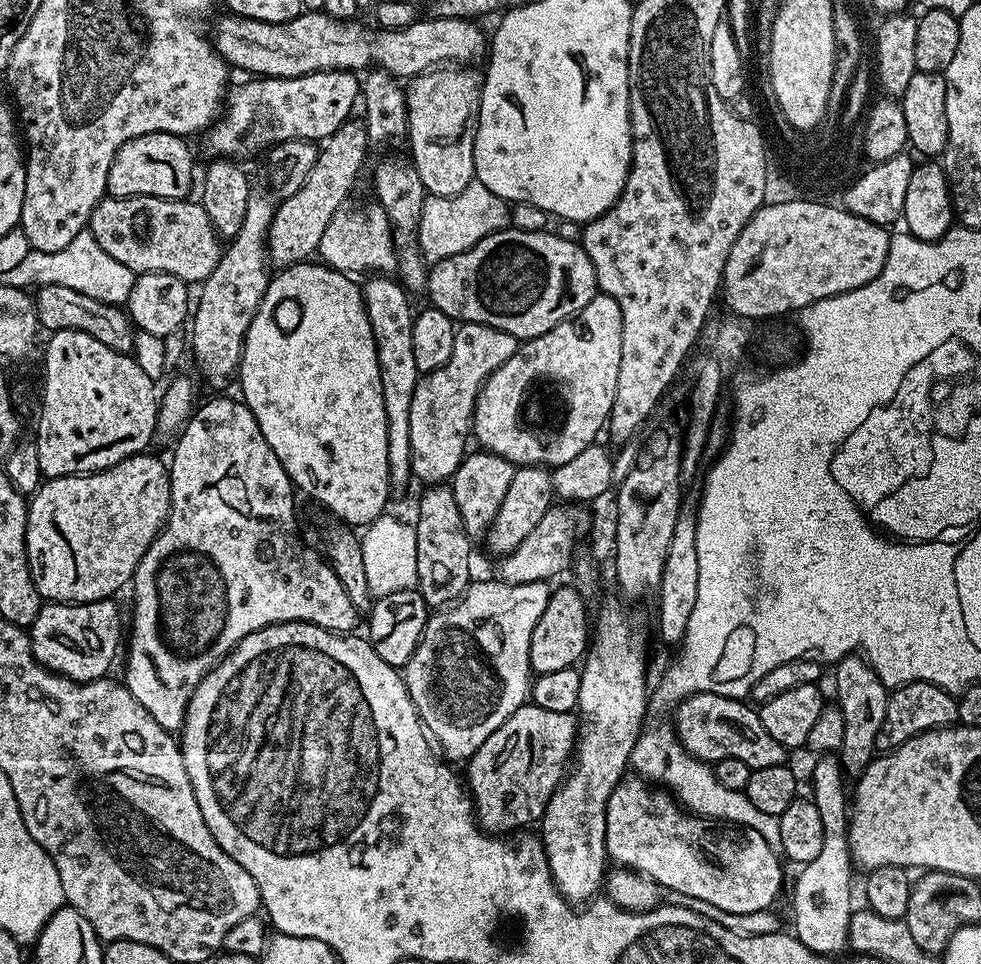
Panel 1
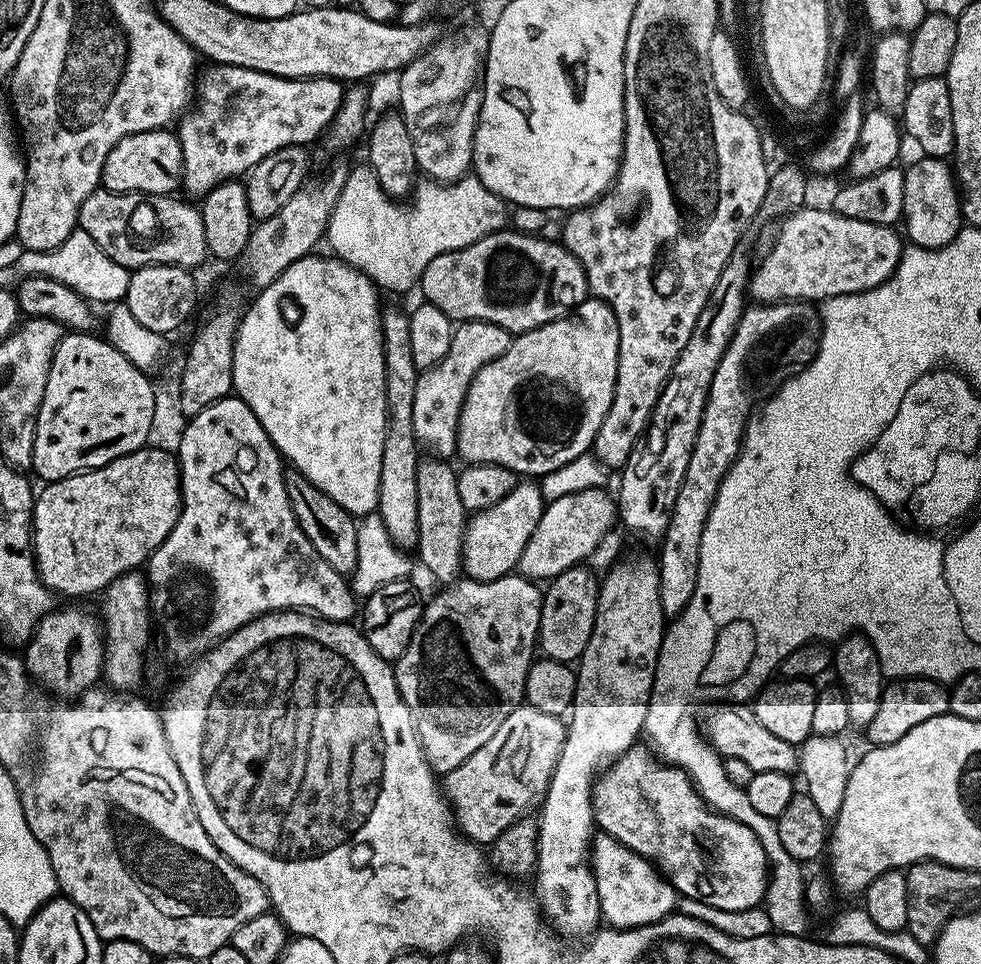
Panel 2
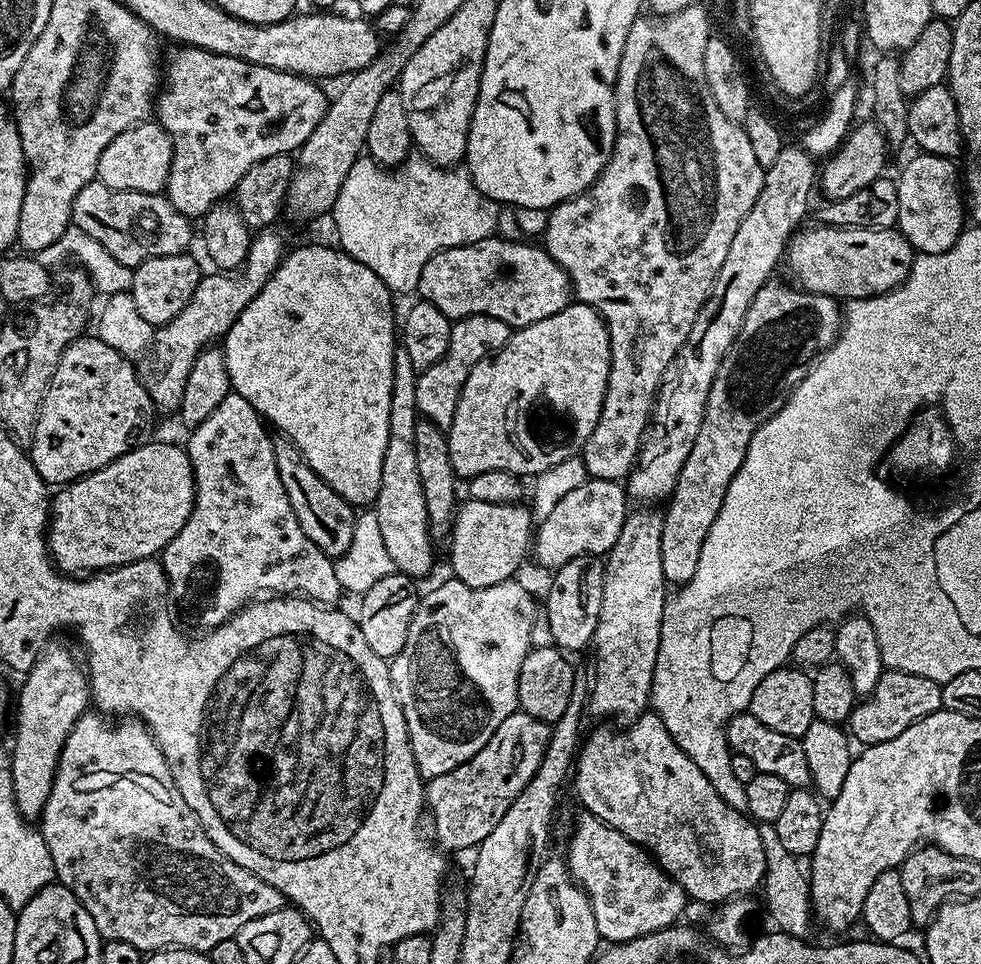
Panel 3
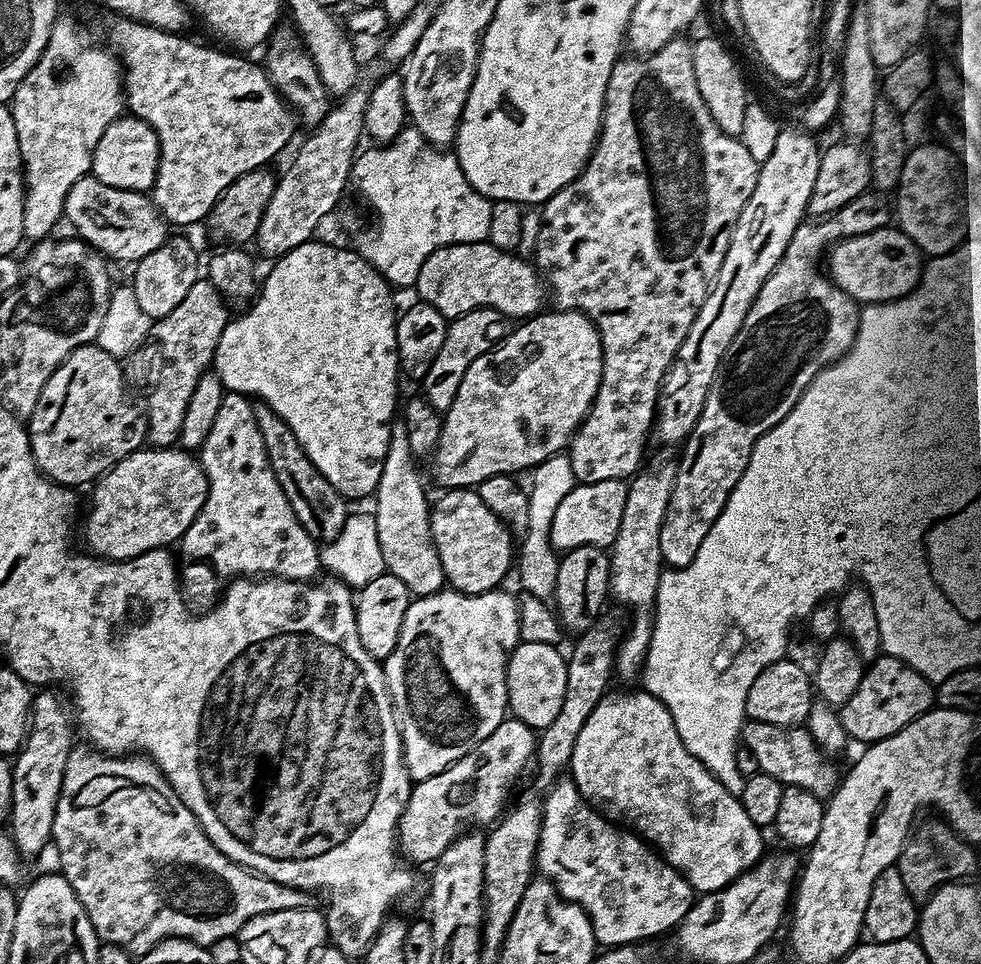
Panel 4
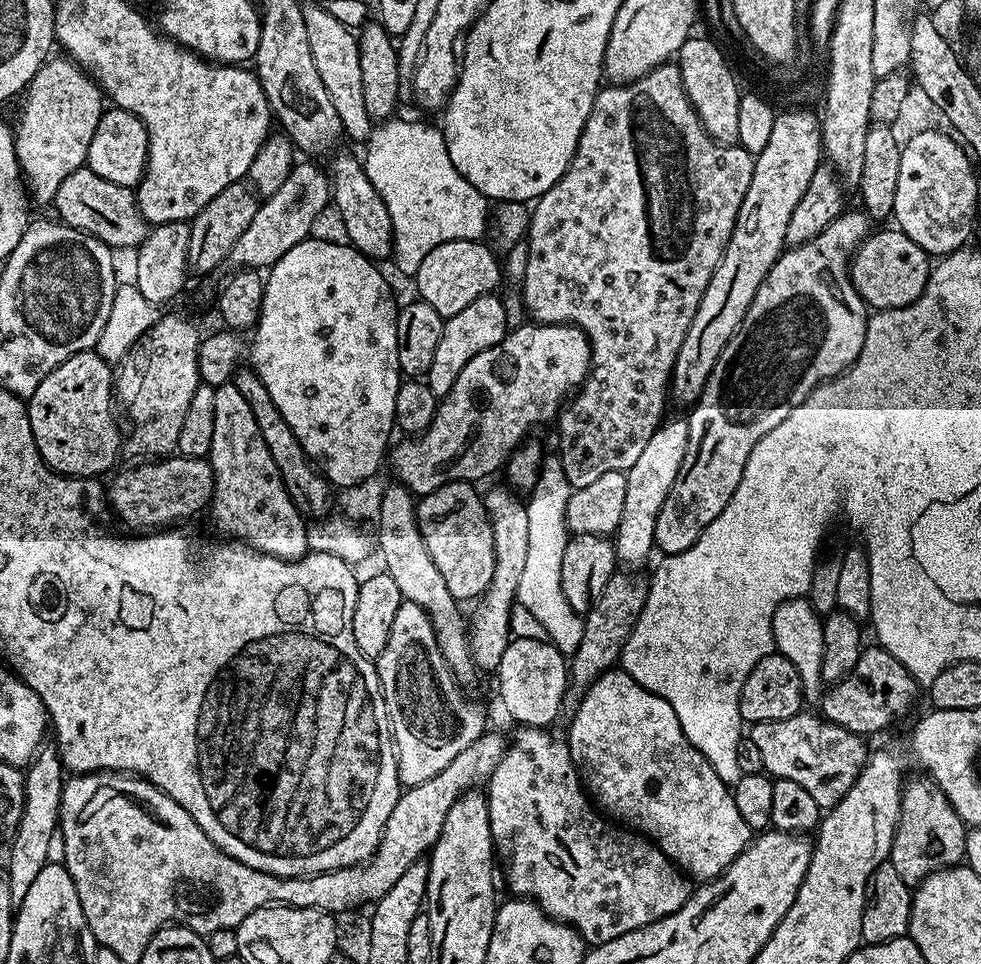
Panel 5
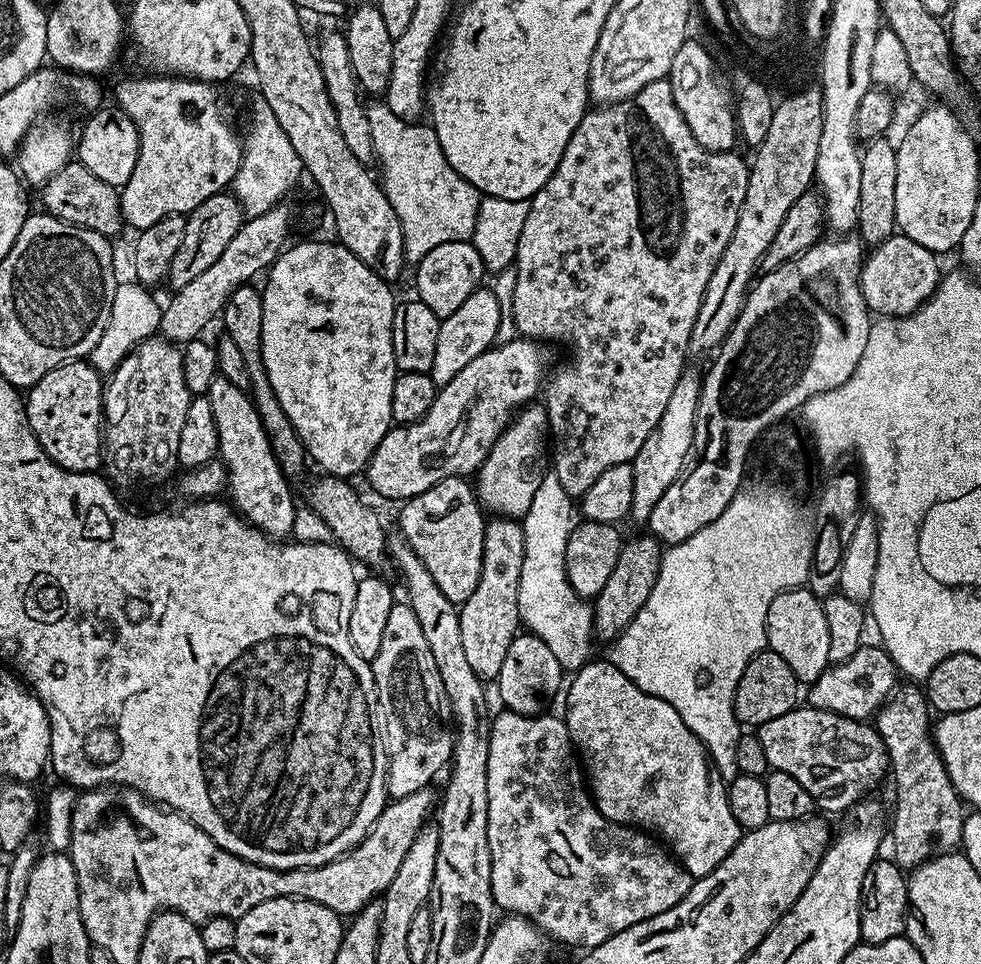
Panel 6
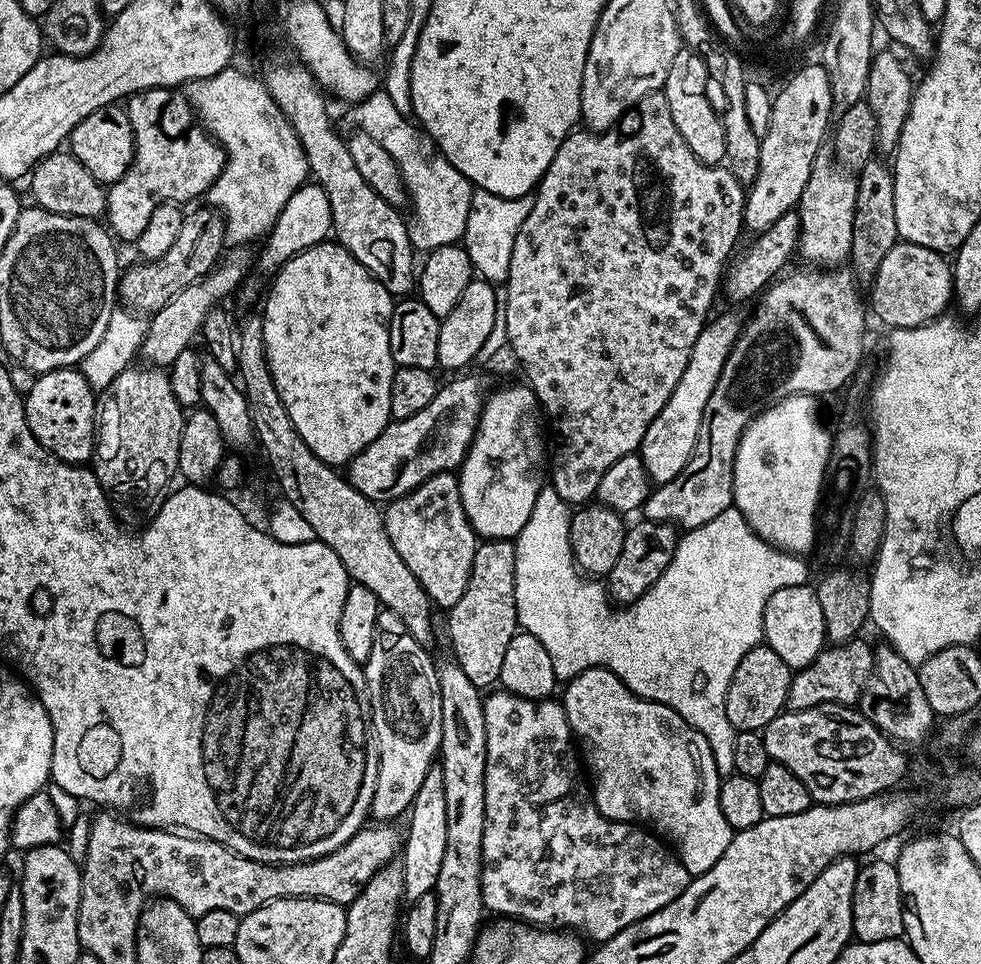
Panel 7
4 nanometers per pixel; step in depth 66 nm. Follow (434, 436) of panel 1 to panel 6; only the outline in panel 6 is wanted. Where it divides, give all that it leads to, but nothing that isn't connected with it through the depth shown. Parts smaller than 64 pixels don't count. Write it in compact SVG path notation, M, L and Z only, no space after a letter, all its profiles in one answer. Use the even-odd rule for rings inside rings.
M488 286L476 288L474 294L470 294L470 298L466 298L458 310L454 310L454 314L443 317L438 330L438 346L434 346L434 366L430 373L433 382L438 386L448 384L450 378L455 378L465 366L470 366L478 354L493 347L500 317L498 300Z

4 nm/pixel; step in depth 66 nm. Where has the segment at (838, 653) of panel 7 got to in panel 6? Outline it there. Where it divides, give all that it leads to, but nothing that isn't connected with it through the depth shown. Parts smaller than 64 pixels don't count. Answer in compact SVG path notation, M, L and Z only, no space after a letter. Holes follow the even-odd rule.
M861 646L846 662L832 664L813 684L807 685L807 707L842 714L851 720L867 721L875 717L880 710L880 705L892 695L897 687L898 669L884 647L868 647Z

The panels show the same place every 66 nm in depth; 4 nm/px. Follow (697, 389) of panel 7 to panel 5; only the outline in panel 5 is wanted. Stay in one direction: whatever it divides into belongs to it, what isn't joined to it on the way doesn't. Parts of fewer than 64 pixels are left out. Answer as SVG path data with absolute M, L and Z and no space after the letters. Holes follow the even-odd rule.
M665 419L660 427L654 430L650 442L646 442L638 462L634 462L634 466L628 468L622 522L618 522L614 533L616 559L625 569L640 570L647 562L648 555L656 548L654 525L658 522L658 510L662 510L662 502L666 502L674 486L674 478L678 478L678 470L682 470L682 458L686 458L687 445L687 419Z

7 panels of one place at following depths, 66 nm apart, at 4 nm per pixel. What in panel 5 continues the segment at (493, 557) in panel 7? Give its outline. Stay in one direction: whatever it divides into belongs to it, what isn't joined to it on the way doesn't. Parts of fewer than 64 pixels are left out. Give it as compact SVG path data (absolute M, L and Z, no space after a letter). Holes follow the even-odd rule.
M511 487L483 489L482 499L484 509L490 518L490 526L494 534L494 576L490 578L490 586L475 601L470 623L468 624L468 645L472 651L472 660L477 669L495 673L502 662L502 654L506 654L512 632L512 607L517 607L518 581L522 579L522 569L526 567L526 553L530 546L530 518L528 517L527 503Z

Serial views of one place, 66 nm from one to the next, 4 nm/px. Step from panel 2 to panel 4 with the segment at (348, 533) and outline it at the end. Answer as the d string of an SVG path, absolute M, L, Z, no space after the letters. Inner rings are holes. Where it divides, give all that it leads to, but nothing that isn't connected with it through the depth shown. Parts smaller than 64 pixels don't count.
M265 400L253 403L254 422L258 422L258 430L262 434L262 442L266 446L266 458L274 470L274 478L278 478L278 486L282 486L282 494L286 494L286 502L290 502L290 510L302 522L306 534L310 534L317 542L333 540L342 530L346 518L350 514L350 504L340 495L330 482L310 462L306 450L302 450L302 442L294 438L294 430L282 422L280 415ZM349 507L349 508L348 508Z

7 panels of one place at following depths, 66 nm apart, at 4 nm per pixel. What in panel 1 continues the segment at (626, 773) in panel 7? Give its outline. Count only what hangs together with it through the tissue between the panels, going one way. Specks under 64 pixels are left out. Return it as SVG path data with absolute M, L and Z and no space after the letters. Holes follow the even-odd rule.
M625 778L610 794L610 798L606 802L606 850L609 861L613 865L631 868L653 880L655 884L659 884L661 889L686 894L690 898L702 898L702 902L710 902L710 906L718 906L718 910L730 910L730 914L754 914L758 910L772 908L775 905L775 900L780 896L780 887L784 884L783 866L785 867L785 865L782 863L777 849L771 848L766 842L766 838L762 838L762 834L747 831L739 826L721 826L705 817L693 816L691 812L681 810L677 801L667 791L656 786L650 786L649 781L643 778Z

